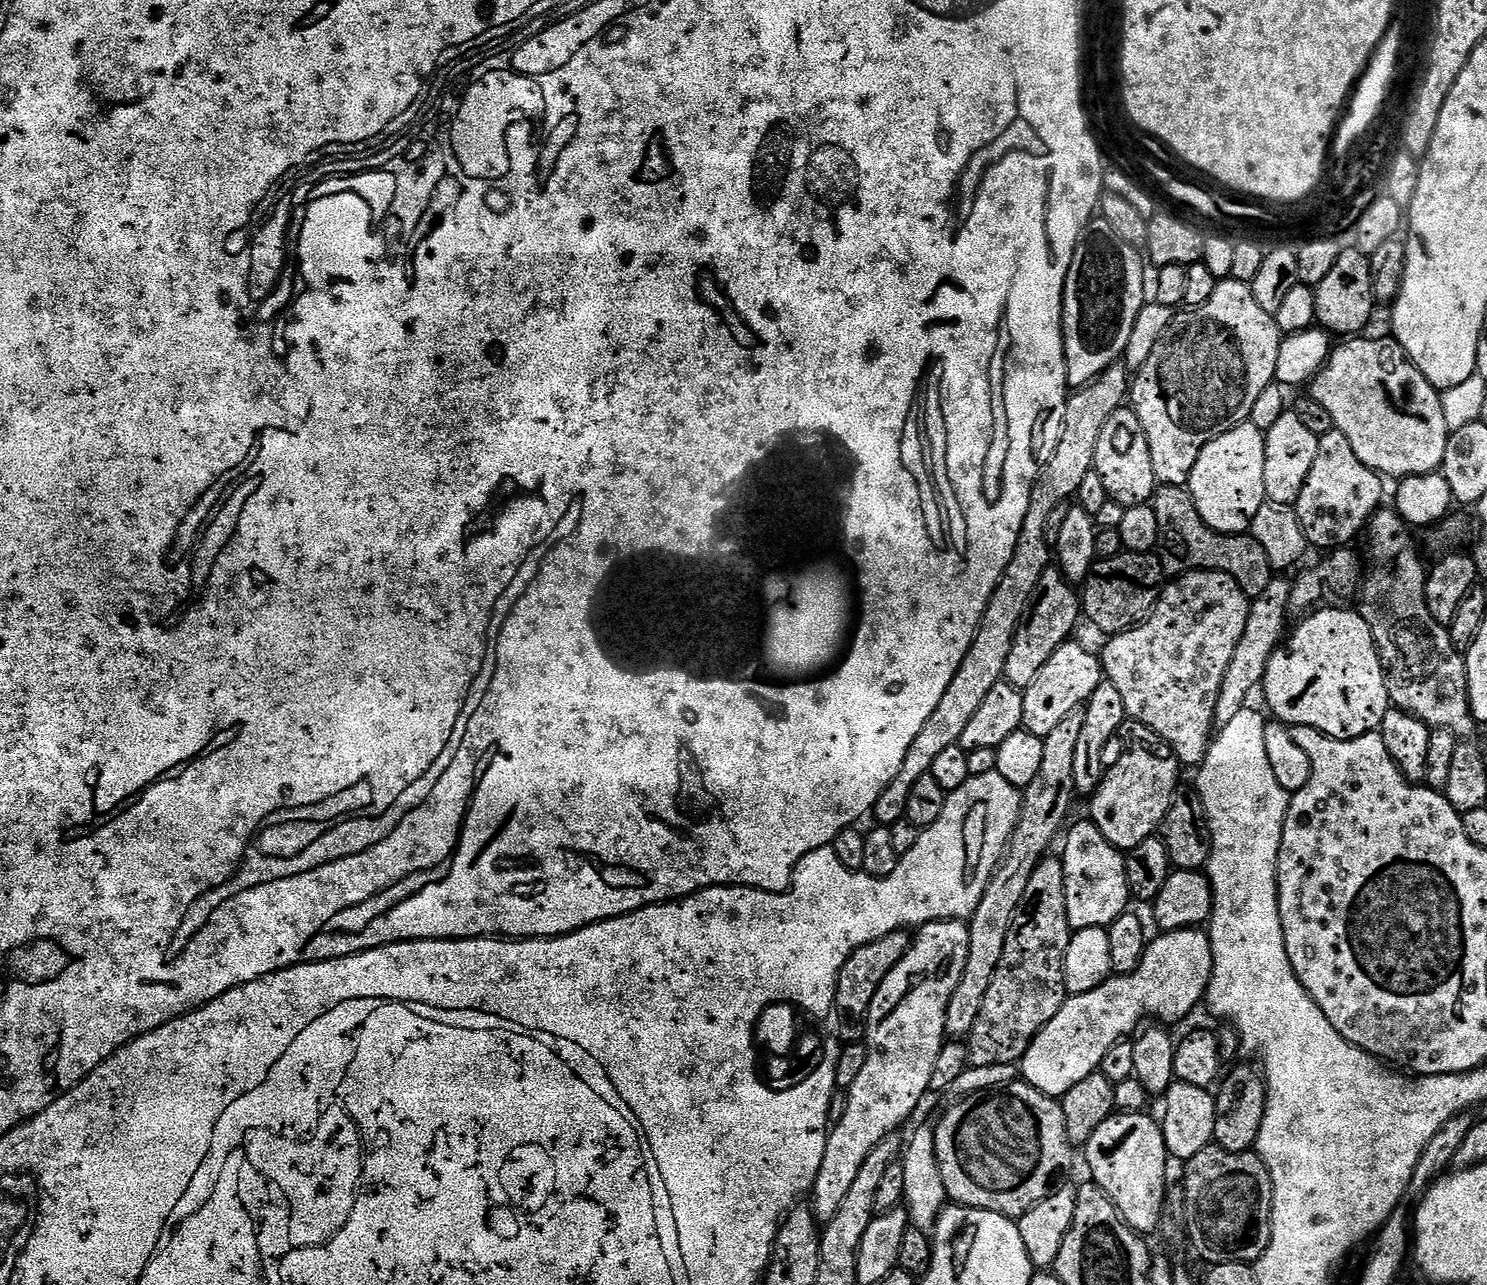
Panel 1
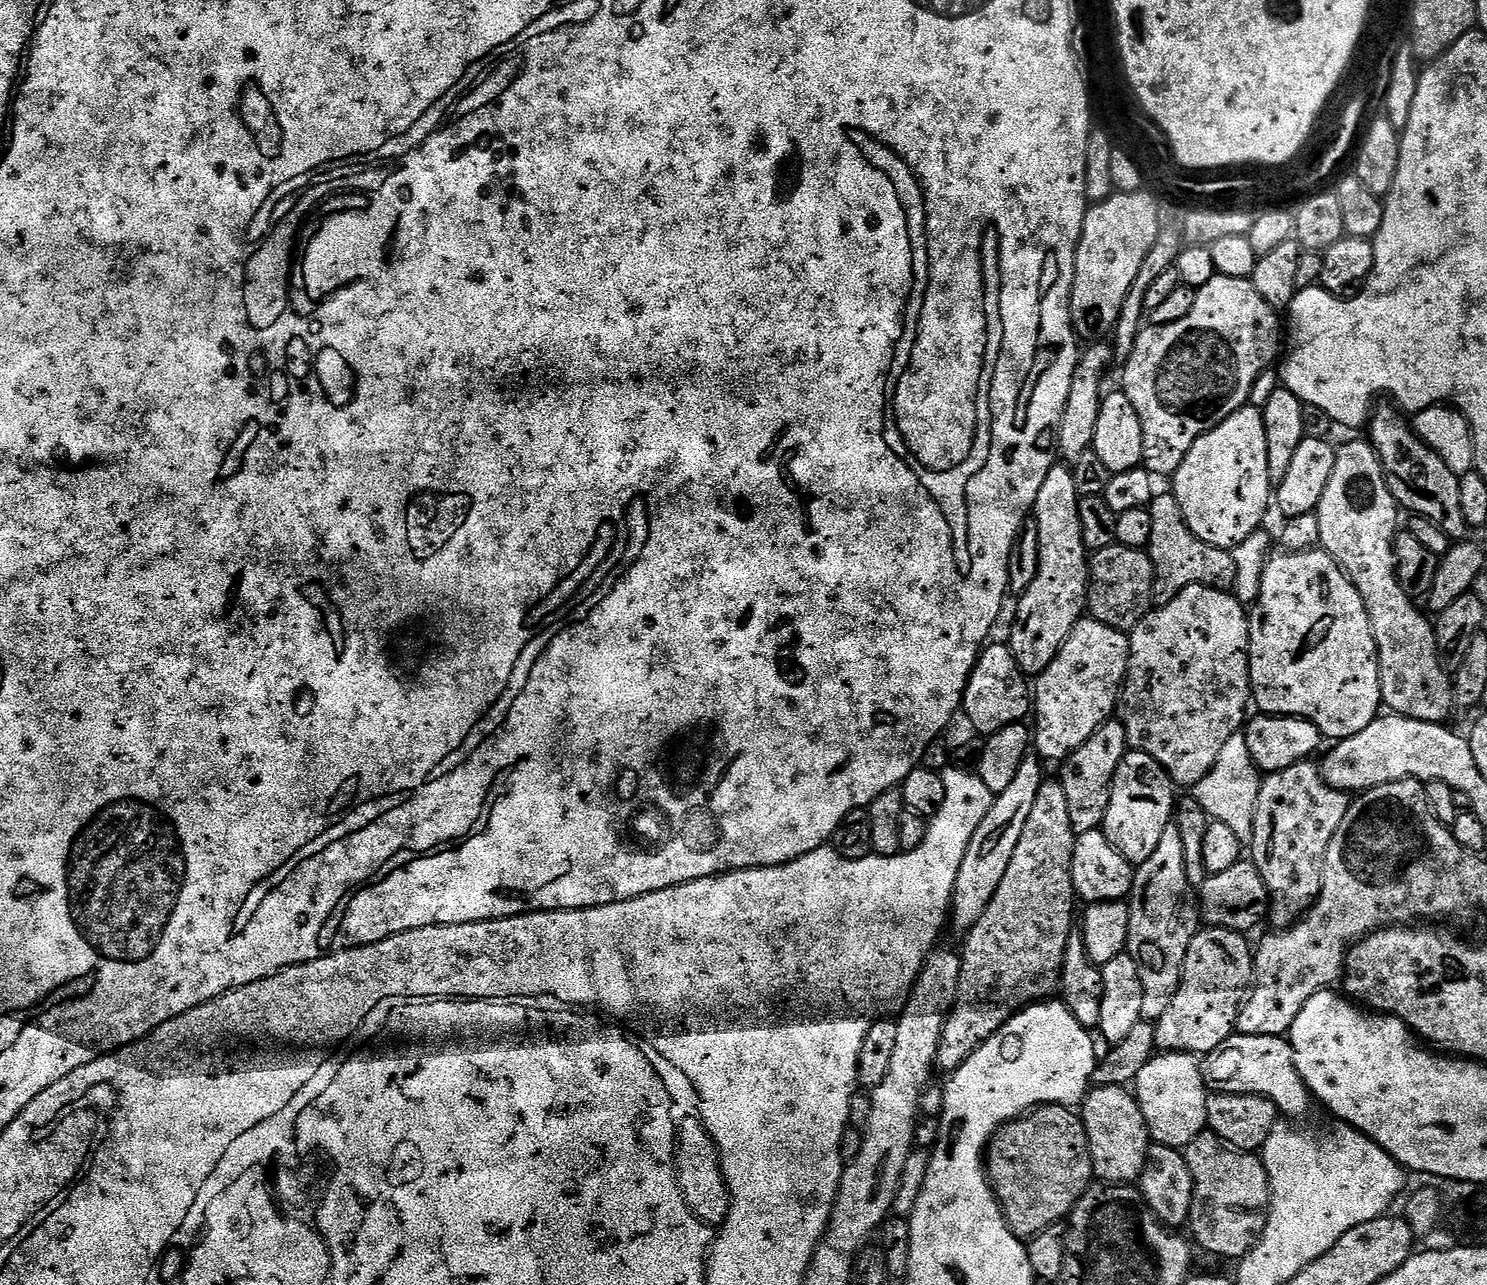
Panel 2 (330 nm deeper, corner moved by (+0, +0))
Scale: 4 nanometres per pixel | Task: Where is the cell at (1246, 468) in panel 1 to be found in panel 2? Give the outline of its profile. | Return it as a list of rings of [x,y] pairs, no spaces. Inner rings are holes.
[[[1251,406],[1239,408],[1217,428],[1202,434],[1190,446],[1190,454],[1171,484],[1185,522],[1202,542],[1231,550],[1261,531],[1260,523],[1274,500],[1263,411]]]

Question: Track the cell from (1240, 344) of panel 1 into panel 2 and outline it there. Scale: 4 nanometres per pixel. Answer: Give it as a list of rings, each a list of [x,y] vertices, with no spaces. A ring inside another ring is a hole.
[[[1217,274],[1214,278],[1210,278],[1210,282],[1206,282],[1206,286],[1202,286],[1197,291],[1194,310],[1190,310],[1190,314],[1186,314],[1186,318],[1178,318],[1178,322],[1170,322],[1169,324],[1152,324],[1151,326],[1141,327],[1140,336],[1136,339],[1134,350],[1126,357],[1125,364],[1128,365],[1124,368],[1122,391],[1130,398],[1130,402],[1134,402],[1134,410],[1138,410],[1138,418],[1142,422],[1144,434],[1143,467],[1147,468],[1153,477],[1175,477],[1177,470],[1180,469],[1186,458],[1186,454],[1190,454],[1190,446],[1194,446],[1194,442],[1198,442],[1198,438],[1202,438],[1202,434],[1214,430],[1226,418],[1230,418],[1230,414],[1234,414],[1239,408],[1245,407],[1249,403],[1254,382],[1267,368],[1273,367],[1281,355],[1280,320],[1276,316],[1279,316],[1277,309],[1272,308],[1270,302],[1266,302],[1266,298],[1262,298],[1262,294],[1258,294],[1258,290],[1252,285],[1251,279],[1243,280],[1242,278],[1230,278]]]

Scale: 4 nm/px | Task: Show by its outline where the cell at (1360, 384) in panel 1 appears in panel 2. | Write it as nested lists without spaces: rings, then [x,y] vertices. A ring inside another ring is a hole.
[[[1395,407],[1392,408],[1375,409],[1370,420],[1370,443],[1376,447],[1376,453],[1384,463],[1388,485],[1392,487],[1396,503],[1401,509],[1408,511],[1409,508],[1409,513],[1424,516],[1434,522],[1452,541],[1467,541],[1470,529],[1462,510],[1461,477],[1450,470],[1443,458],[1416,435],[1409,421],[1407,424],[1403,420],[1405,417]]]

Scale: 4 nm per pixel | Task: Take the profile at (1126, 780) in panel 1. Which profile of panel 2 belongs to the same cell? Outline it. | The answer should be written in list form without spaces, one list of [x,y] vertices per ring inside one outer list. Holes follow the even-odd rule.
[[[1130,750],[1124,755],[1114,776],[1102,830],[1112,845],[1133,865],[1138,866],[1143,860],[1148,860],[1154,850],[1158,850],[1158,842],[1162,842],[1162,834],[1166,834],[1173,823],[1178,808],[1176,792],[1177,785],[1172,783],[1167,770],[1154,762],[1150,754]]]

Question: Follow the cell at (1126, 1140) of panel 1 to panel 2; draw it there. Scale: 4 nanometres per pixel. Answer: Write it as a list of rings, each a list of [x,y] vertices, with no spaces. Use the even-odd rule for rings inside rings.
[[[1096,1086],[1089,1091],[1083,1105],[1082,1115],[1088,1131],[1088,1140],[1092,1145],[1092,1159],[1098,1165],[1098,1172],[1109,1176],[1112,1182],[1136,1182],[1145,1175],[1150,1164],[1150,1153],[1154,1148],[1154,1137],[1150,1131],[1150,1121],[1144,1111],[1144,1105],[1128,1093],[1124,1086]]]

